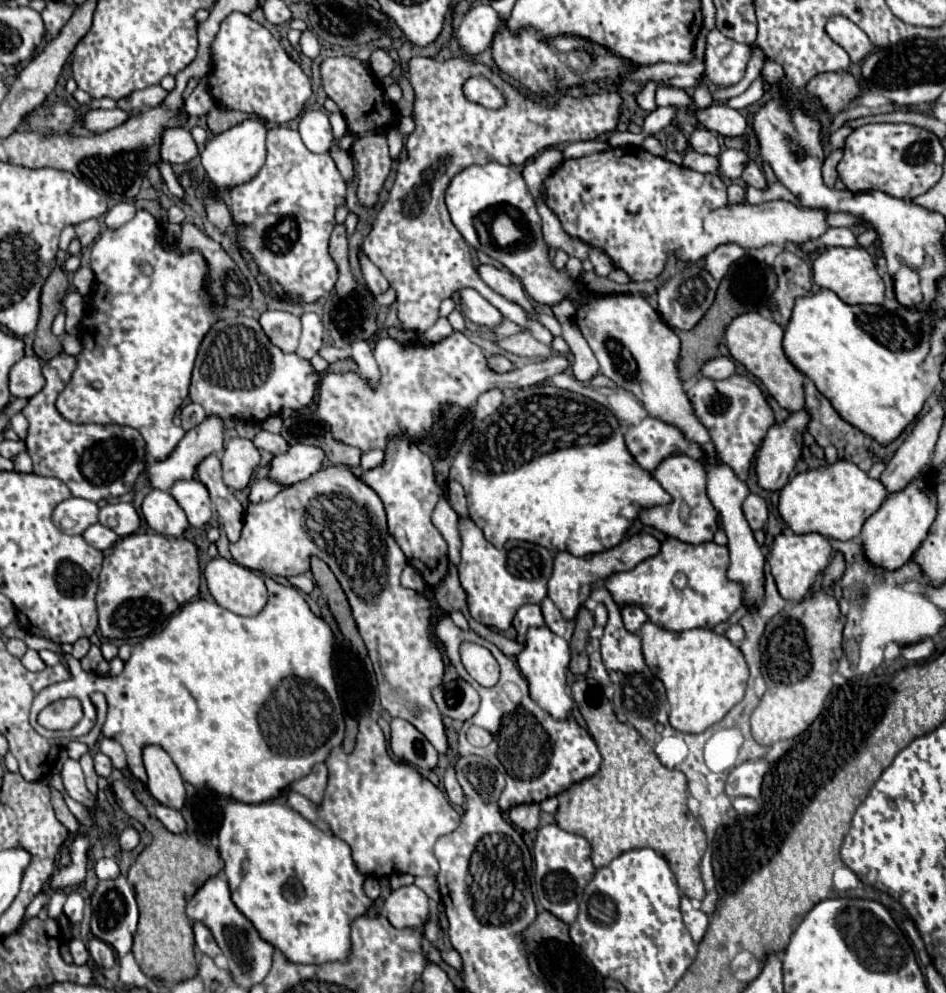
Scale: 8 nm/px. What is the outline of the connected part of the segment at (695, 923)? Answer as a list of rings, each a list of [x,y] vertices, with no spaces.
[[[687,896],[681,898],[681,914],[683,914],[683,922],[687,926],[687,930],[691,932],[693,936],[693,942],[699,944],[705,930],[707,930],[707,924],[709,924],[709,918],[701,912],[701,910],[695,910],[691,906],[691,900]]]

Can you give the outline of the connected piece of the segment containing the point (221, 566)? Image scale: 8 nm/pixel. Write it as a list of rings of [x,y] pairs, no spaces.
[[[221,556],[207,562],[207,566],[205,566],[205,582],[207,582],[207,588],[209,588],[211,596],[215,598],[215,602],[221,608],[231,610],[231,612],[235,612],[239,616],[255,616],[267,604],[267,588],[263,584],[263,578],[257,572],[253,572],[249,568],[243,568],[241,564],[225,560]]]

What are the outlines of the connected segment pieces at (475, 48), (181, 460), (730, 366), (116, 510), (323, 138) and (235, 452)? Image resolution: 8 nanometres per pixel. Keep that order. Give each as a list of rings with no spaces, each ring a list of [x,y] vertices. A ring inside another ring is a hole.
[[[479,4],[469,8],[455,34],[461,48],[467,50],[469,56],[477,56],[489,46],[499,26],[501,26],[499,14],[491,6]]]
[[[207,416],[199,426],[195,426],[193,430],[189,430],[185,434],[185,438],[179,442],[179,446],[175,448],[175,452],[163,460],[163,462],[151,462],[149,466],[149,478],[153,488],[159,490],[169,490],[177,480],[185,478],[193,478],[195,476],[195,466],[209,454],[219,454],[223,450],[223,434],[225,434],[225,422],[221,416]]]
[[[727,356],[713,358],[703,366],[701,374],[707,378],[713,378],[713,380],[725,380],[725,378],[735,374],[735,360],[727,358]]]
[[[117,502],[117,504],[107,504],[105,508],[99,510],[99,522],[103,526],[111,526],[117,536],[129,536],[141,526],[141,518],[133,504],[129,502]],[[109,518],[115,518],[115,526],[107,522]]]
[[[305,110],[299,120],[299,134],[311,152],[329,152],[333,144],[331,124],[325,112]]]
[[[235,436],[225,444],[221,466],[223,466],[223,480],[231,490],[243,490],[249,484],[257,464],[259,464],[259,450],[251,440]]]

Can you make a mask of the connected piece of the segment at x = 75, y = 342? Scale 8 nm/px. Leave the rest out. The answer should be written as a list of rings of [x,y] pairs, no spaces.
[[[67,334],[67,336],[63,338],[63,350],[65,350],[67,354],[71,354],[71,356],[77,356],[77,354],[83,350],[79,336],[75,336],[75,334]]]

